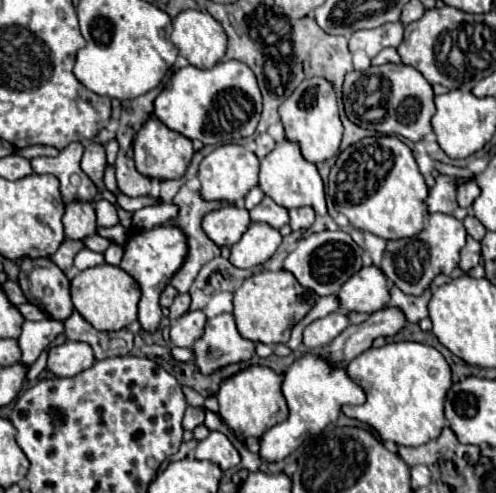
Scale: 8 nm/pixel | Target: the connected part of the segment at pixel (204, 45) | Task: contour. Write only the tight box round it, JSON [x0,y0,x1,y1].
[170,11,226,69]

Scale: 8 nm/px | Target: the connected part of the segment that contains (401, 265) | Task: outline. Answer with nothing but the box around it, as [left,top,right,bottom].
[380,213,466,295]

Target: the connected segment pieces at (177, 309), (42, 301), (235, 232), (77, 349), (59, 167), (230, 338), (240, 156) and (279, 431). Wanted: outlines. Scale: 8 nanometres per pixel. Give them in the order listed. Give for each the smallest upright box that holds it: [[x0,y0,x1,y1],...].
[[168,293,190,323],[18,259,72,321],[202,203,252,247],[48,341,94,377],[30,143,98,201],[192,313,254,375],[198,143,258,203],[260,351,366,461]]

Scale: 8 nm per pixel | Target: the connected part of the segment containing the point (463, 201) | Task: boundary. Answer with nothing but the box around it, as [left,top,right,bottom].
[456,179,480,207]

